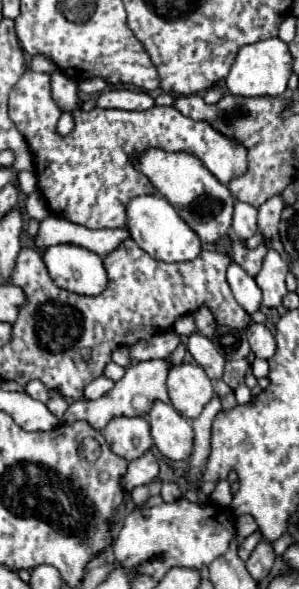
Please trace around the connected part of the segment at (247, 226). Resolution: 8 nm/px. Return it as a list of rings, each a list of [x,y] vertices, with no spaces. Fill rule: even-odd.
[[[236,202],[234,220],[232,220],[232,232],[242,240],[252,238],[258,232],[256,214],[258,214],[258,210],[254,206],[244,204],[244,202]]]

